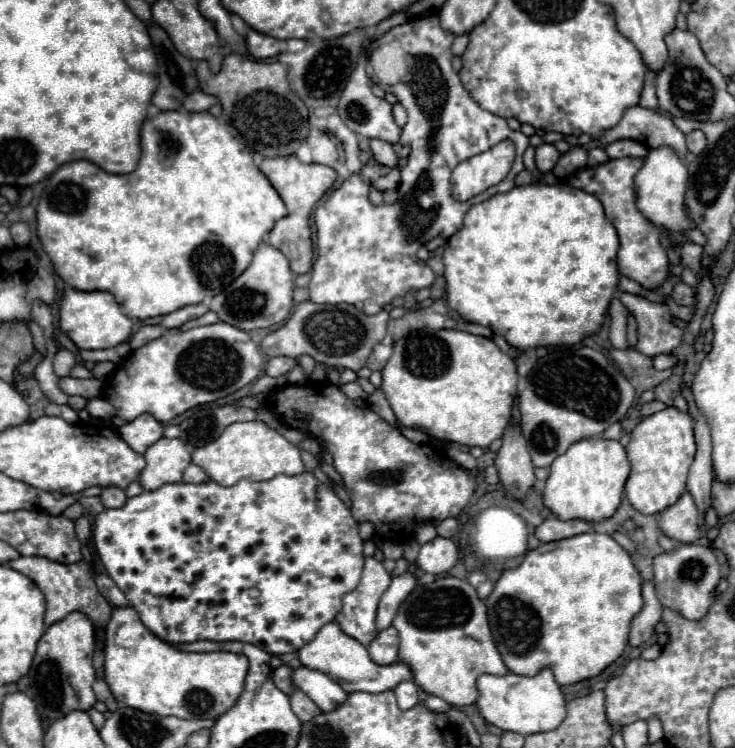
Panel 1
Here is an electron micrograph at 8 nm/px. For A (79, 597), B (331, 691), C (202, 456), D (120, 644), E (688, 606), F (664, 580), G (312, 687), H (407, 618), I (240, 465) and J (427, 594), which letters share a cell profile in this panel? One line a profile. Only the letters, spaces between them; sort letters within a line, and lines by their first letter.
A
B G
C I
D
E F
H J

